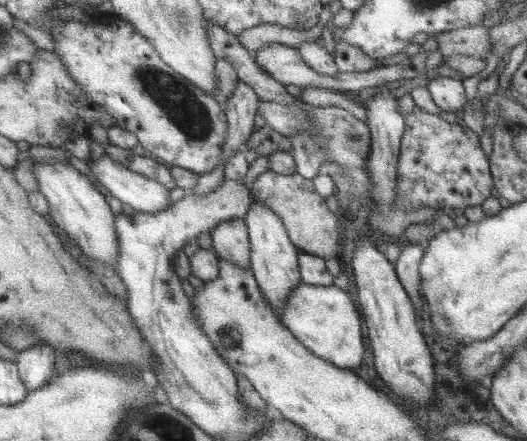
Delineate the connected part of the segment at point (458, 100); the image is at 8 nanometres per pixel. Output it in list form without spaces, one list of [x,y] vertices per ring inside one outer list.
[[[435,77],[429,81],[427,89],[439,110],[453,113],[462,108],[467,97],[463,93],[461,81],[462,79],[451,77]]]

